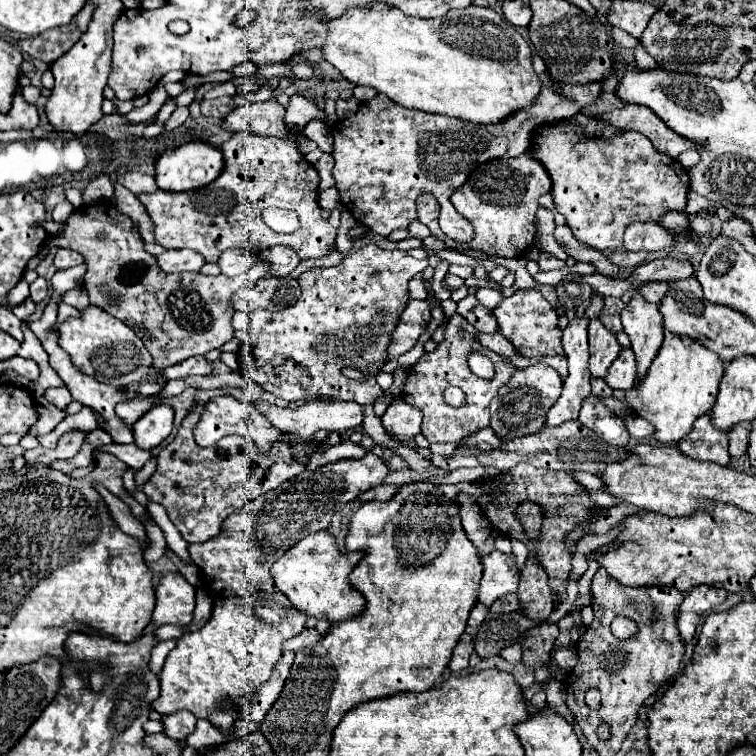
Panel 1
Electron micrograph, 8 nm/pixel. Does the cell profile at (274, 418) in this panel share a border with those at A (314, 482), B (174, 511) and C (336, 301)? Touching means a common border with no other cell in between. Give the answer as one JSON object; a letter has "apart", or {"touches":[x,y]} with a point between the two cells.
{"A":"apart","B":{"touches":[297,433]},"C":{"touches":[345,400]}}

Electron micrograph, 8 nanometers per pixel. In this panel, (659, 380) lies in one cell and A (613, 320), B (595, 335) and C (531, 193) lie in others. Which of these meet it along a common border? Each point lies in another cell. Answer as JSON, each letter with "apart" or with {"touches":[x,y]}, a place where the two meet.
{"A":"apart","B":"apart","C":"apart"}

